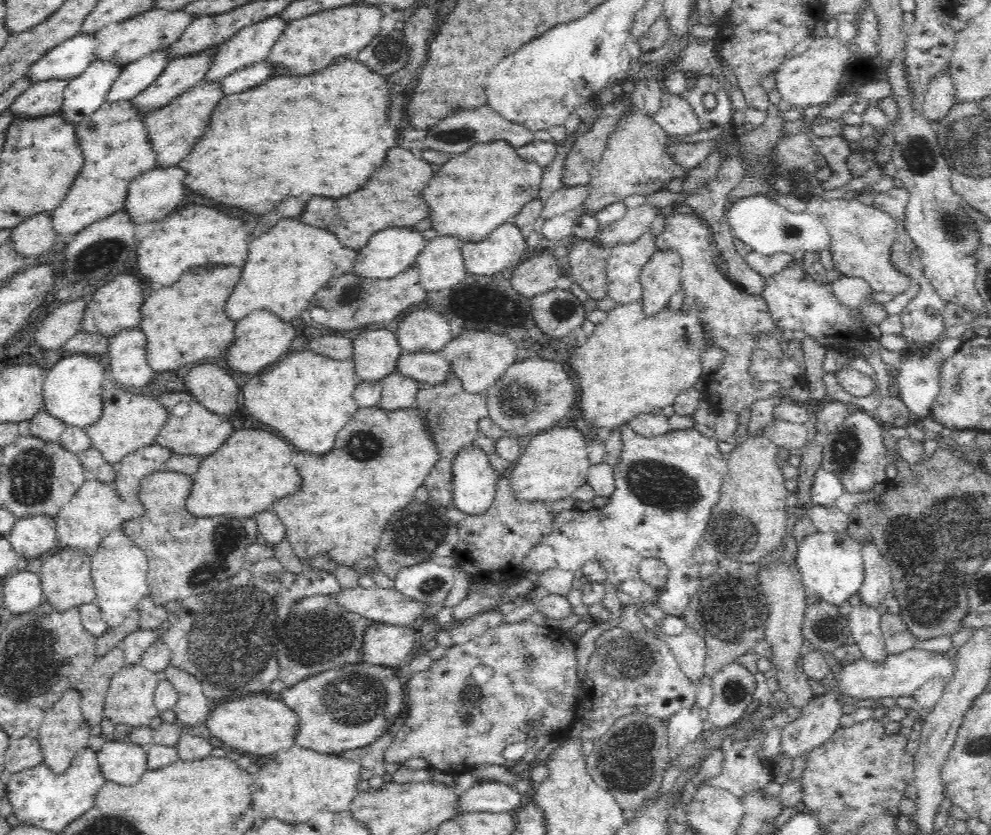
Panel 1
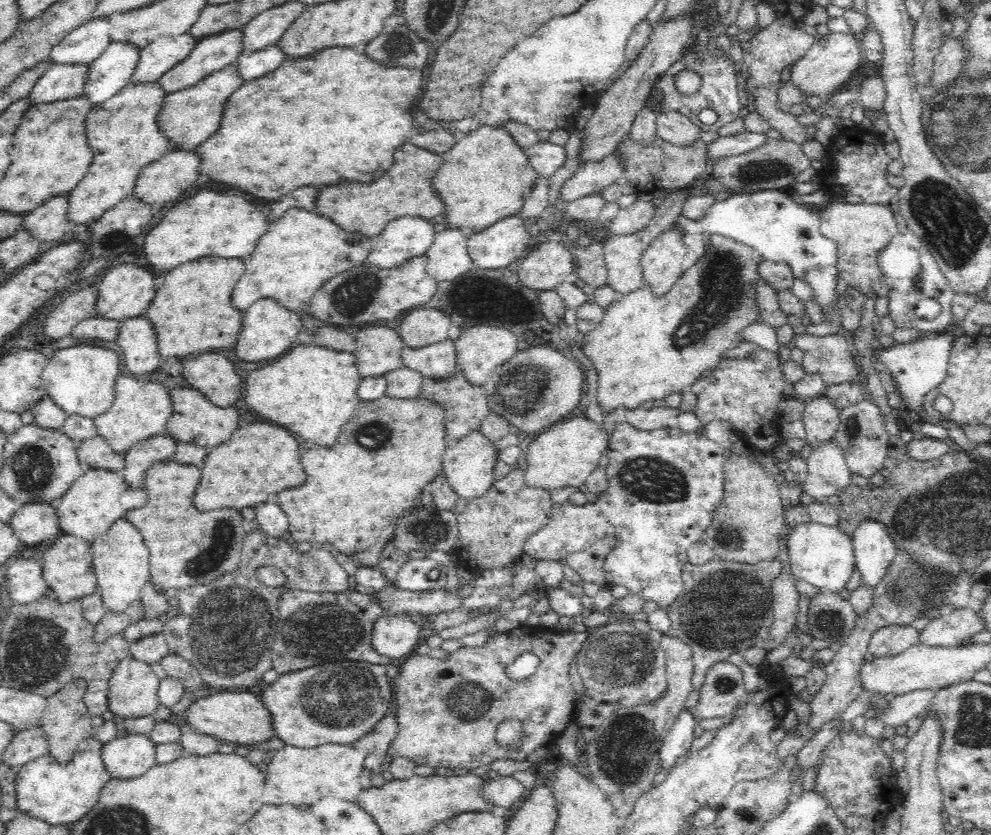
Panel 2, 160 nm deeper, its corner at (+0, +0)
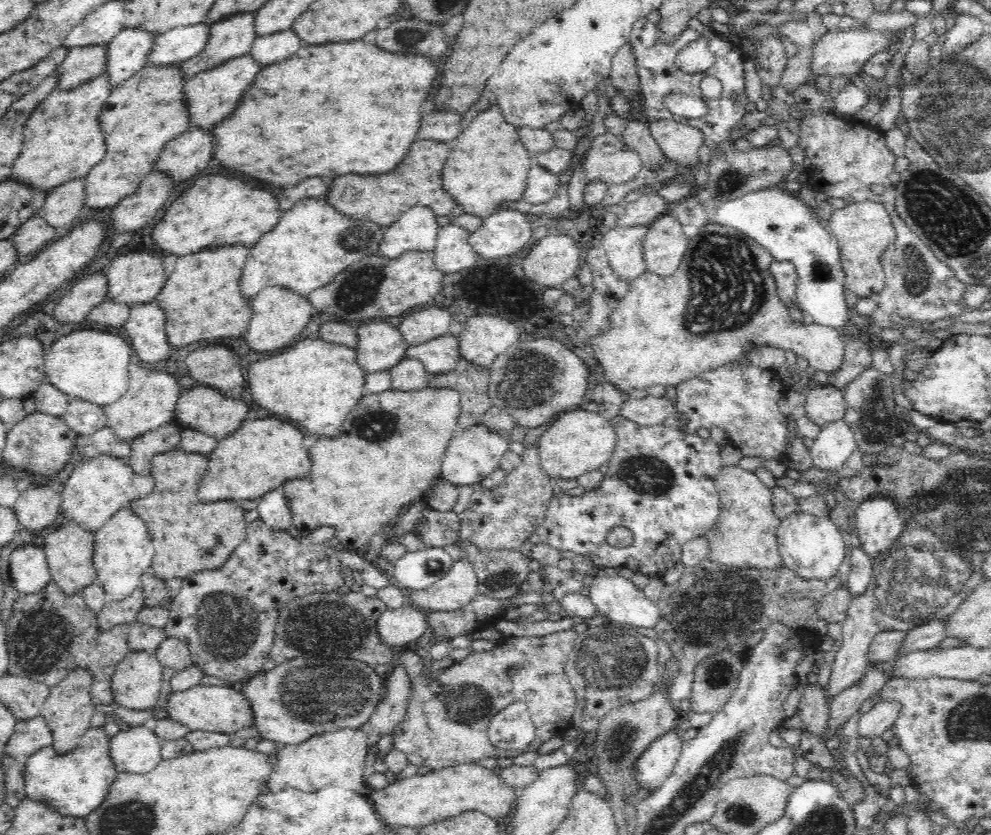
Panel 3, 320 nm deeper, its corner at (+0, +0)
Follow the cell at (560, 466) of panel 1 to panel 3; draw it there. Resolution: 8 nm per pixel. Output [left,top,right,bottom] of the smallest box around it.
[539,408,617,480]

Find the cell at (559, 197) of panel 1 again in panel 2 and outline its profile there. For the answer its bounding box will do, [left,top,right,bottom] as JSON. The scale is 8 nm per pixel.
[560,151,622,203]

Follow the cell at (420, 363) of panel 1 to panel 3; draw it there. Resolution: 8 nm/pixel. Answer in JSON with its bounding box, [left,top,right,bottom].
[405,332,462,375]

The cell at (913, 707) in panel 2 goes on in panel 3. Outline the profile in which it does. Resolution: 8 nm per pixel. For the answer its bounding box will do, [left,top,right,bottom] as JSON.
[858,701,903,741]

